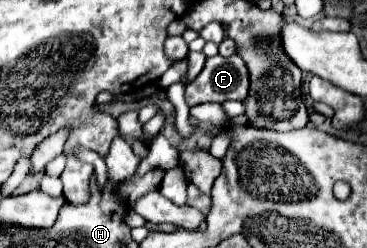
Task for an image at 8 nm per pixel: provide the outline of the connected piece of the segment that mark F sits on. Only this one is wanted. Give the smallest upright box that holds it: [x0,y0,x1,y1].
[185,54,249,106]

